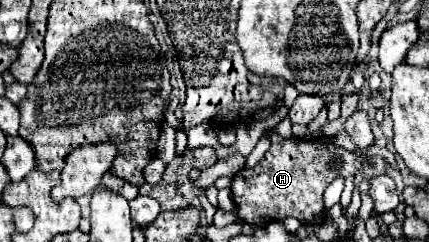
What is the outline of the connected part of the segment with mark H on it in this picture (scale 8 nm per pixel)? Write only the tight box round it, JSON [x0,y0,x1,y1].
[232,134,366,226]

